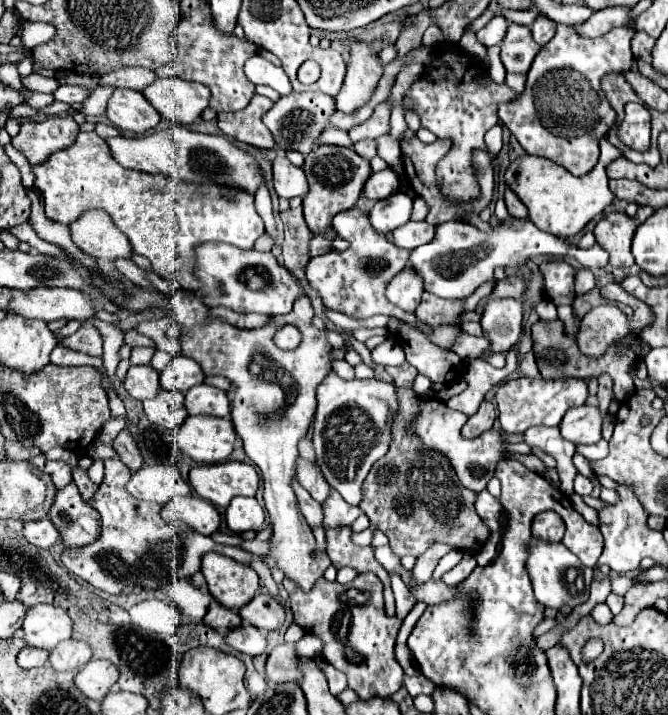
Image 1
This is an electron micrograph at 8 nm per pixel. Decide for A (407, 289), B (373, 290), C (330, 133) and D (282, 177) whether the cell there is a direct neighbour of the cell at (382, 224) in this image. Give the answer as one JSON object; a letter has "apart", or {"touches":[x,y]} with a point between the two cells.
{"A":"apart","B":{"touches":[374,228]},"C":"apart","D":"apart"}

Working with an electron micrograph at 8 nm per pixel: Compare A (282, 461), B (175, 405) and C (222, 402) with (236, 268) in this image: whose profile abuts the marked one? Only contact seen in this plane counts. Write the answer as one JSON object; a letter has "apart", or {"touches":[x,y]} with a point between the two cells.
{"A":{"touches":[200,299]},"B":"apart","C":"apart"}

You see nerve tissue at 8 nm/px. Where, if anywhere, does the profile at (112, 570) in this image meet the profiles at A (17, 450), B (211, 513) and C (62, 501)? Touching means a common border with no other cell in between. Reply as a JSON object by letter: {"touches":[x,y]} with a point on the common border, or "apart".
{"A":"apart","B":{"touches":[182,523]},"C":{"touches":[100,528]}}

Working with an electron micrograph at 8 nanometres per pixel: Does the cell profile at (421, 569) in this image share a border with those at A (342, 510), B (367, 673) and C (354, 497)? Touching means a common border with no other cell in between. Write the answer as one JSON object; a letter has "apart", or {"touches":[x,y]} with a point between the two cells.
{"A":"apart","B":"apart","C":"apart"}

